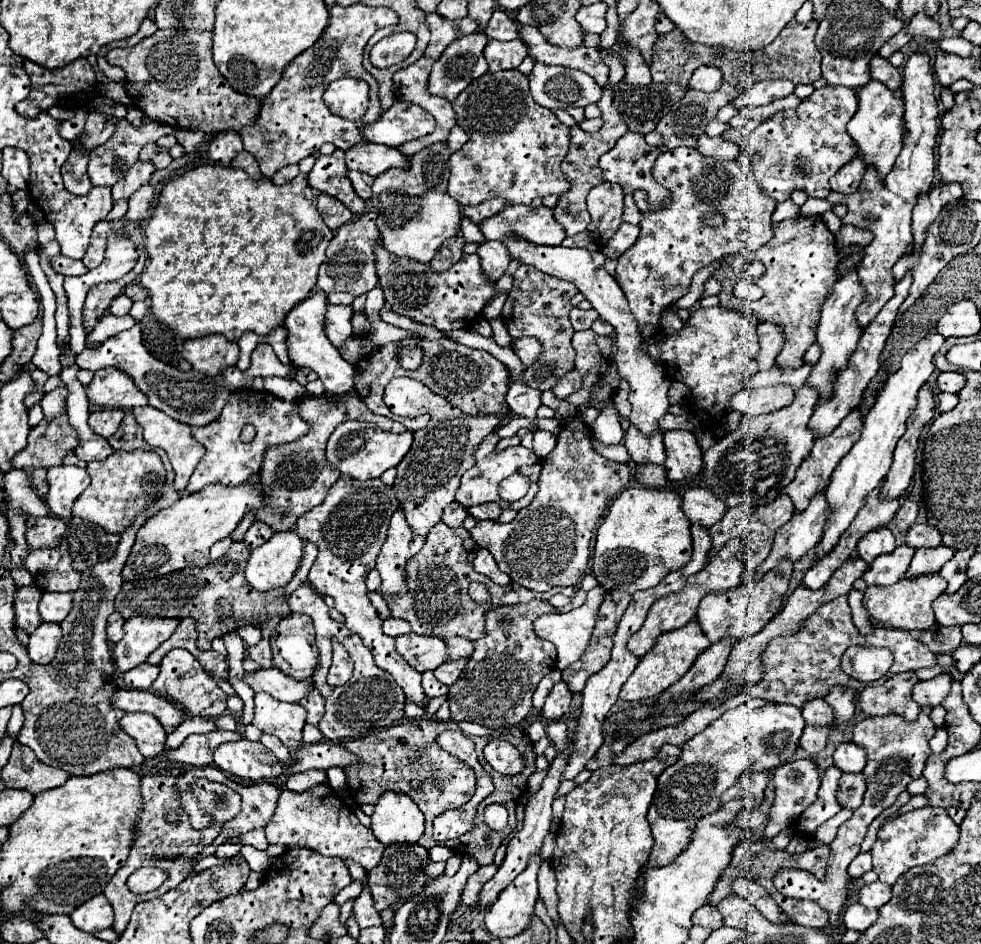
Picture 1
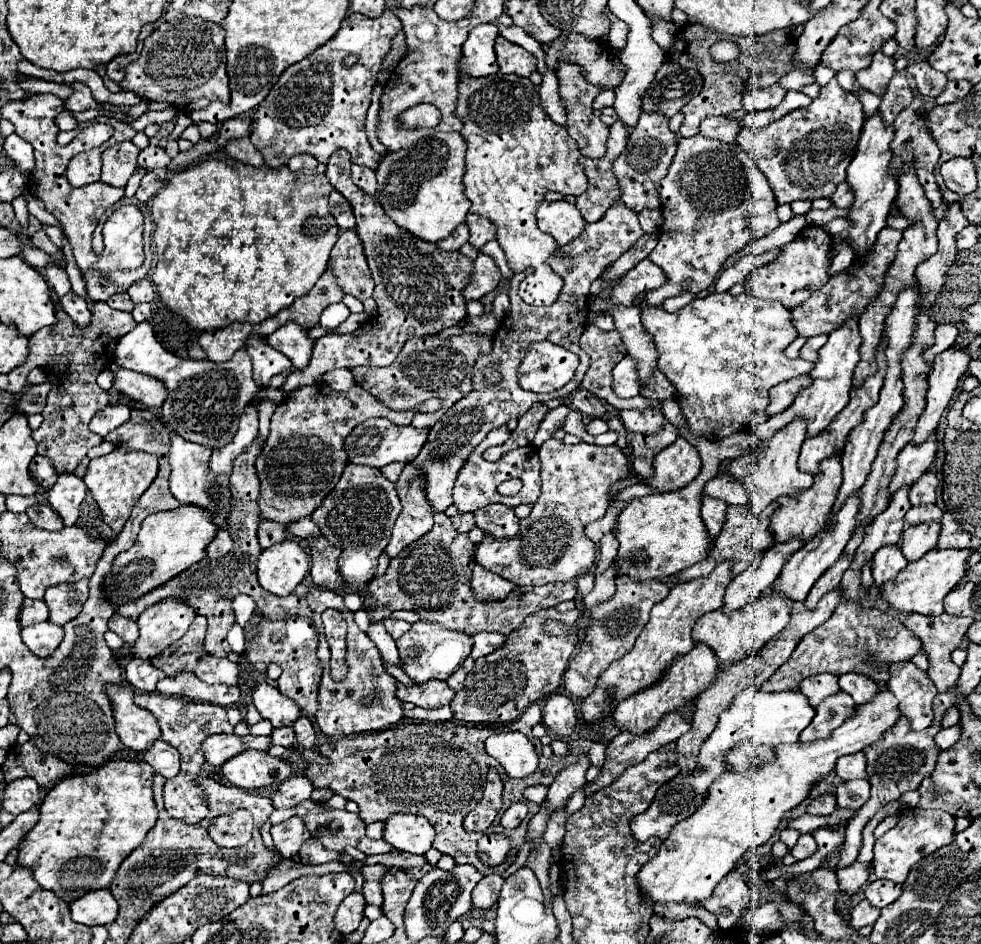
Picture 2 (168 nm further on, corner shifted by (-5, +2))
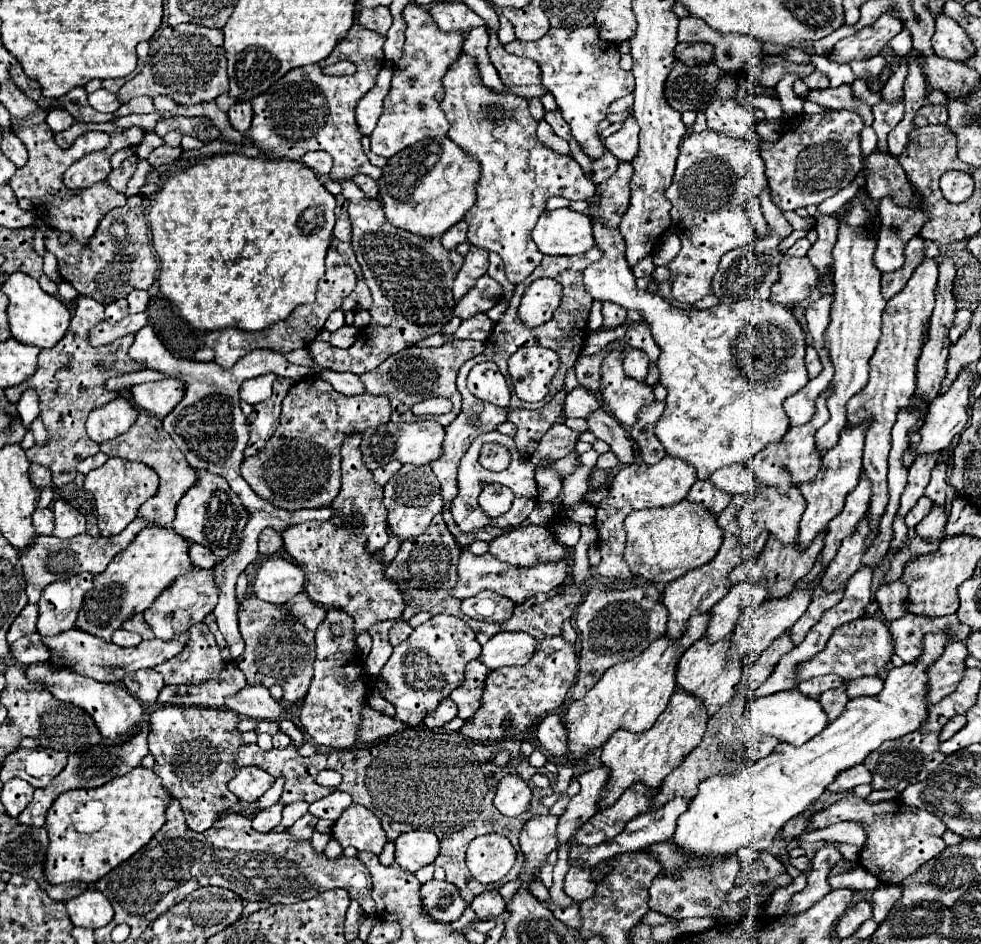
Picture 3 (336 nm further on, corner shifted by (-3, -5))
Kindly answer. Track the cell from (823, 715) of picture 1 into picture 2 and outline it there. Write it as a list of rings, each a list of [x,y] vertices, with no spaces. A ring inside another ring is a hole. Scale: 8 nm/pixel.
[[[816,674],[800,682],[800,692],[810,700],[810,704],[816,708],[826,696],[832,696],[838,692],[838,676],[834,674]]]

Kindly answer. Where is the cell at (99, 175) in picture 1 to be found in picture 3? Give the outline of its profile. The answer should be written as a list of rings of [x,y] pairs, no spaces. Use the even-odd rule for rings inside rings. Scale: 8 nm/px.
[[[128,157],[126,161],[122,161],[120,167],[116,167],[116,169],[110,171],[106,183],[108,183],[112,189],[124,193],[128,181],[132,179],[132,175],[134,175],[134,171],[136,171],[136,161],[138,161],[138,157]]]

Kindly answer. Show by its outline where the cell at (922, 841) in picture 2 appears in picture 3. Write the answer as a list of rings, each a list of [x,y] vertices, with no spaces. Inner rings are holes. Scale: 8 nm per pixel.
[[[848,795],[832,803],[830,807],[814,811],[810,817],[812,829],[824,829],[838,821],[860,821],[866,825],[868,841],[860,851],[860,865],[876,875],[884,885],[900,885],[922,863],[946,849],[946,843],[942,839],[942,833],[946,831],[944,821],[930,811],[908,807],[900,799],[870,805],[864,799],[852,799],[852,795]]]

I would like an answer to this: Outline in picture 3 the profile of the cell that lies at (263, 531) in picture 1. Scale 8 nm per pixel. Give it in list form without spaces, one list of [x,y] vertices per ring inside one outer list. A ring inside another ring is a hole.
[[[264,529],[264,531],[260,533],[258,555],[270,557],[270,555],[274,555],[280,547],[282,547],[282,537],[280,537],[280,533],[276,533],[276,531],[272,531],[272,529]]]

